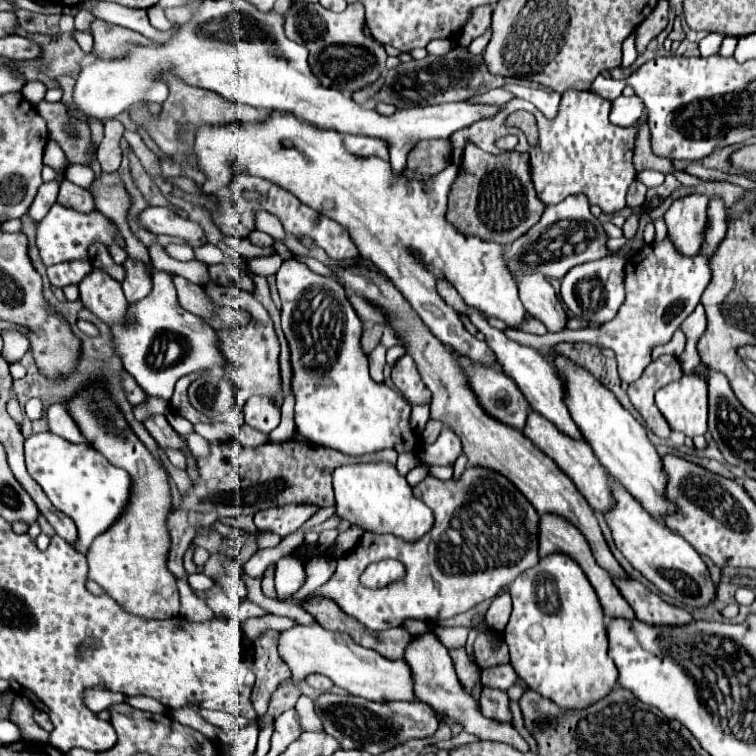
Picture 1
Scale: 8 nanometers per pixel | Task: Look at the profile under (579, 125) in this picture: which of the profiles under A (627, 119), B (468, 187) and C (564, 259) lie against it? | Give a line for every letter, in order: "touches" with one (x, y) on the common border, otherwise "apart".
A: touches (614, 123)
B: touches (530, 177)
C: touches (572, 195)

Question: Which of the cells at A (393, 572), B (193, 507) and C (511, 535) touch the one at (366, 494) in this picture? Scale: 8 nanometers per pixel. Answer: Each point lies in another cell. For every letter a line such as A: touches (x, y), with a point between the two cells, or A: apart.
A: apart
B: touches (333, 472)
C: touches (398, 535)

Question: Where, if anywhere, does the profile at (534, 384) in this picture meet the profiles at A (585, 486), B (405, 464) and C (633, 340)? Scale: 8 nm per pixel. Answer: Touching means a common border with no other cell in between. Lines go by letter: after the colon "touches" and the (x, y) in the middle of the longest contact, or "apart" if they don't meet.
A: touches (556, 425)
B: apart
C: touches (520, 343)

